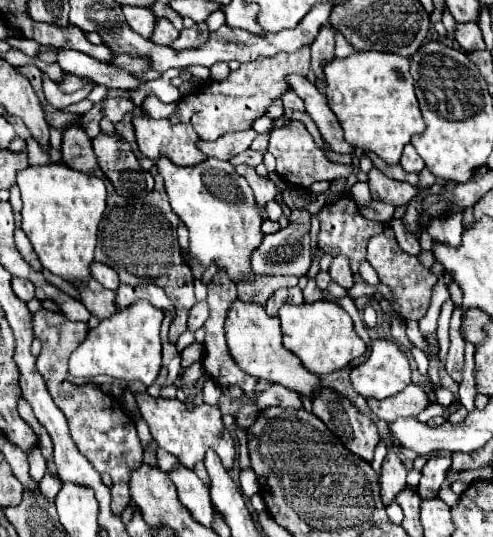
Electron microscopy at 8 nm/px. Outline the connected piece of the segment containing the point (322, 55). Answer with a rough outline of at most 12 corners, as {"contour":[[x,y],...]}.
{"contour":[[325,24],[311,44],[311,70],[323,78],[333,60],[337,28]]}

